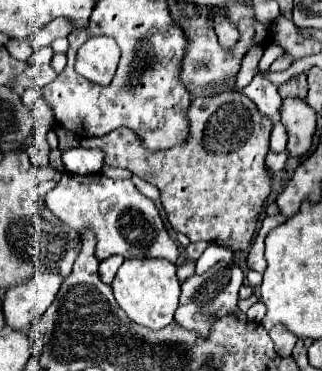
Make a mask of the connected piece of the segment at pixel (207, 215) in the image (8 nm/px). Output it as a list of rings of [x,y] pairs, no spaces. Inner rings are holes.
[[[224,90],[216,96],[198,96],[190,106],[190,136],[192,144],[184,144],[172,150],[146,152],[138,144],[138,136],[128,128],[118,128],[102,138],[82,138],[82,148],[100,148],[104,152],[104,164],[128,168],[132,174],[162,190],[162,206],[174,230],[184,232],[190,242],[210,242],[228,246],[232,252],[248,250],[256,232],[256,222],[262,212],[262,204],[270,194],[270,174],[264,168],[268,154],[268,140],[272,132],[272,120],[262,116],[252,100],[236,90]]]

